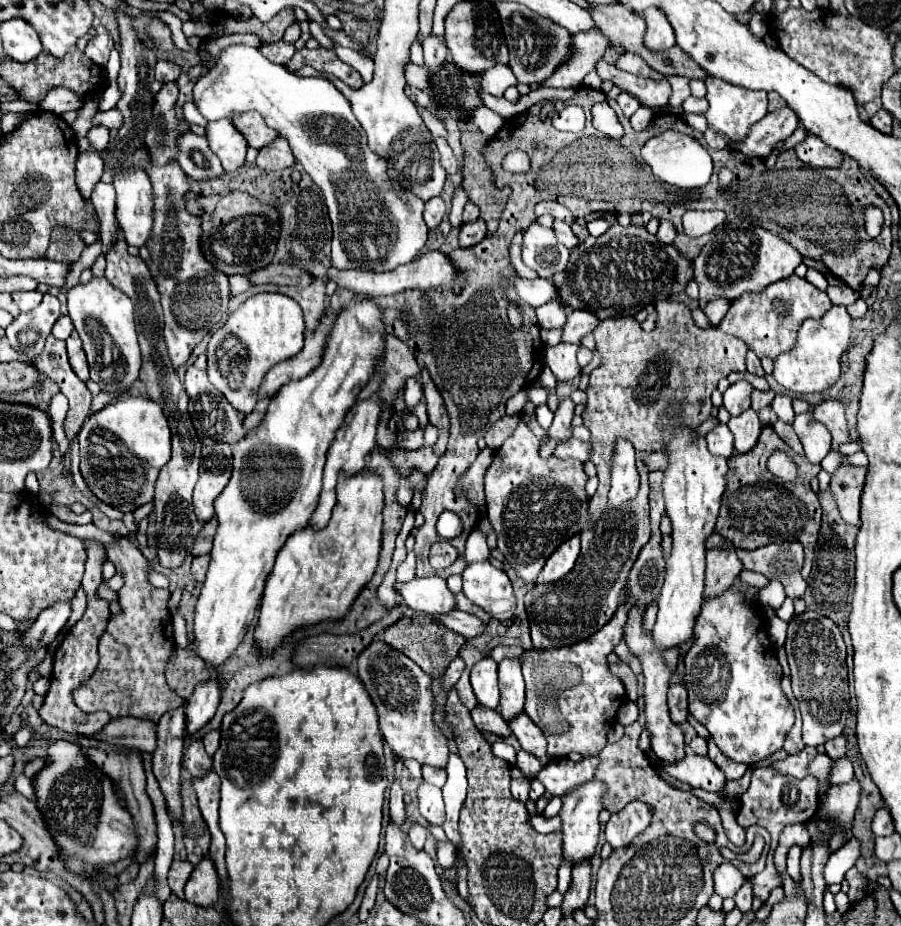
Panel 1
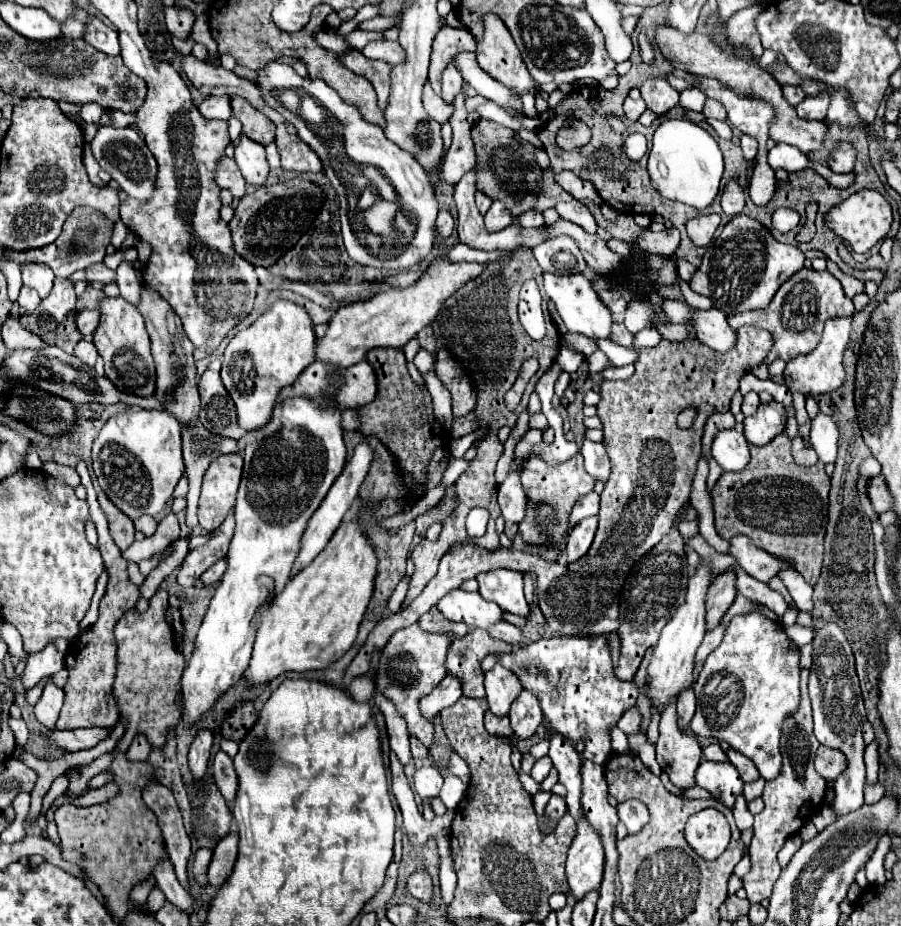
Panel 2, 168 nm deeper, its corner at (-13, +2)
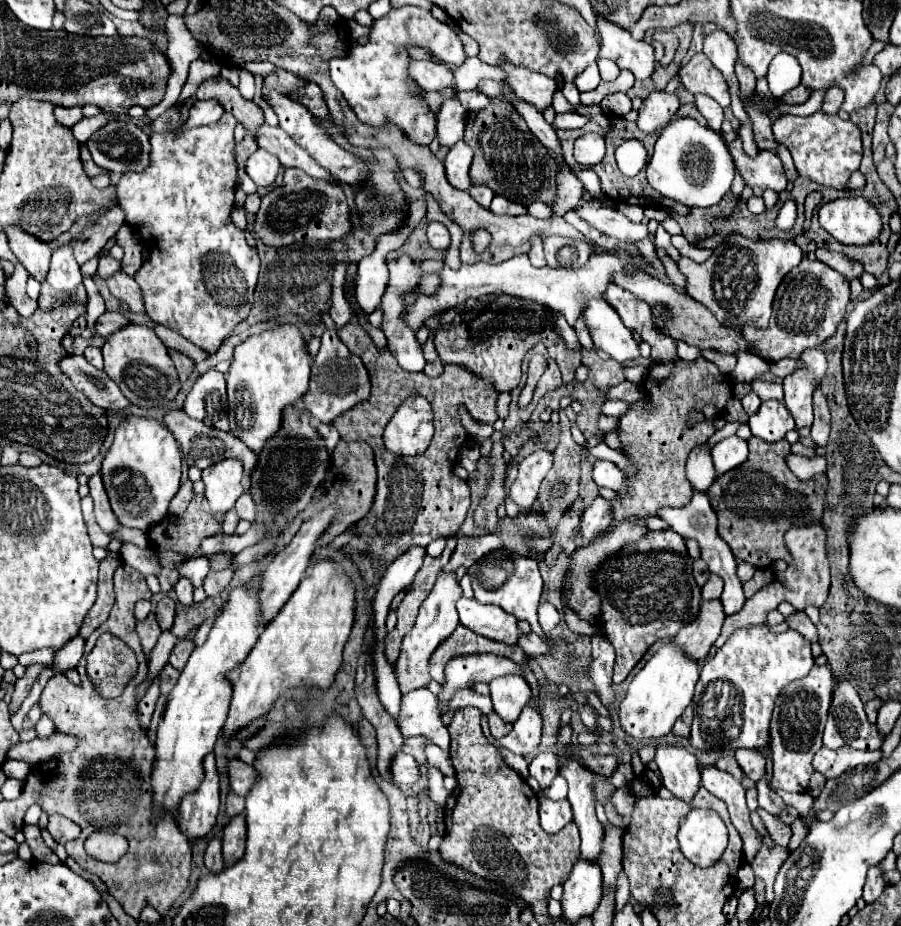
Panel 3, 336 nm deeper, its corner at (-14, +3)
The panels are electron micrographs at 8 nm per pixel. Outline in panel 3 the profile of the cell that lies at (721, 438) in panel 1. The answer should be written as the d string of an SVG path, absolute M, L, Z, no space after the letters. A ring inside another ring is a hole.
M737 436L725 438L713 446L711 454L713 454L717 476L721 476L727 470L737 468L741 462L747 460L747 442Z

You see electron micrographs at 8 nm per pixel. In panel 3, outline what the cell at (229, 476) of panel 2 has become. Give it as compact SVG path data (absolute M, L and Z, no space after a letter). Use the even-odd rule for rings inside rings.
M225 458L203 470L205 500L213 514L225 514L245 492L243 484L243 464L237 458Z

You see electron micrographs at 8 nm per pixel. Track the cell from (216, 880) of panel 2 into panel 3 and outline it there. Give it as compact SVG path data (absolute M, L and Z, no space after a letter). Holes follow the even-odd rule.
M239 814L239 816L231 818L231 822L223 830L223 858L225 858L225 866L235 864L243 856L245 840L247 840L245 816Z

